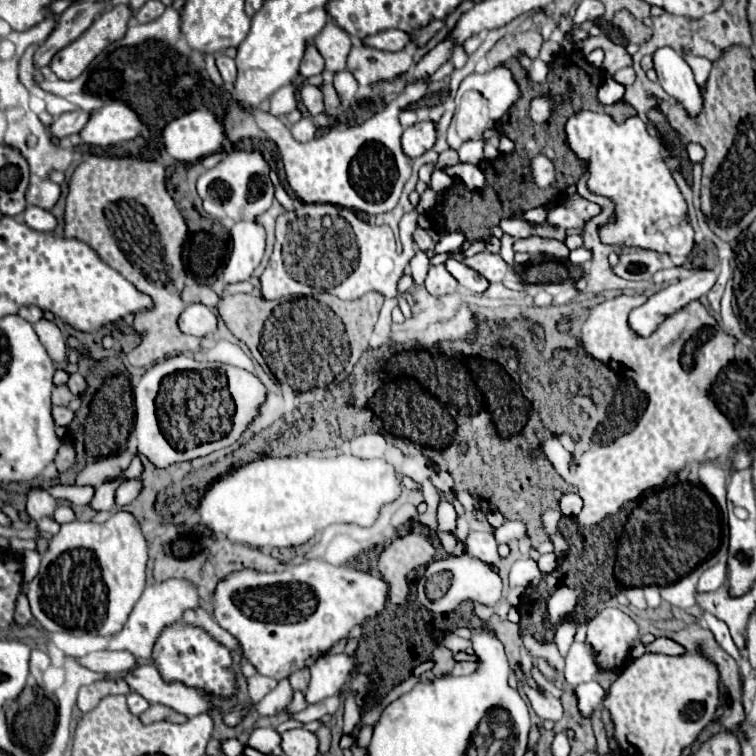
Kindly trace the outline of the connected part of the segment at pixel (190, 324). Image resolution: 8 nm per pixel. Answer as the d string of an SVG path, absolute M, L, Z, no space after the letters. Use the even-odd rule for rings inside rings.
M189 304L179 316L179 330L191 336L209 336L217 330L217 316L203 304Z

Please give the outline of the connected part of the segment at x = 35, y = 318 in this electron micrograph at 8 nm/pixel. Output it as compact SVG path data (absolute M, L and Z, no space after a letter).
M23 306L23 308L19 310L19 316L25 318L27 322L35 324L35 322L39 322L39 320L43 318L43 310L41 310L39 306Z

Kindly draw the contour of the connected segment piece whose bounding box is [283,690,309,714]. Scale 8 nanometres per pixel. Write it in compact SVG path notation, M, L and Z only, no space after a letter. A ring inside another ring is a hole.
M293 692L293 698L291 698L291 702L285 706L285 714L295 714L295 712L301 712L301 710L305 710L309 706L309 702L305 700L305 694L303 692Z

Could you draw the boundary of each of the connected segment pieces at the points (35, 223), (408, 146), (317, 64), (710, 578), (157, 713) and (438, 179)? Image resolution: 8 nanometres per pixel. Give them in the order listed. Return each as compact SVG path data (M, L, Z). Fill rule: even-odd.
M27 206L25 208L25 224L37 232L51 232L57 226L57 220L51 212L37 208L37 206Z
M417 122L403 132L403 152L409 158L417 158L423 152L431 150L437 140L435 122Z
M315 46L307 48L303 64L301 64L301 76L311 78L311 76L317 76L317 74L323 74L323 70L325 70L325 64L323 64L319 50Z
M715 564L713 568L709 568L707 572L703 572L703 576L699 578L697 590L699 592L713 592L719 586L723 586L723 582L727 580L727 564Z
M151 704L147 708L147 712L143 712L143 716L139 716L143 724L153 724L153 722L159 722L159 720L167 720L167 722L187 722L187 716L175 712L173 708L167 708L163 704Z
M435 170L431 177L431 189L435 193L447 190L453 184L453 179L443 170Z

